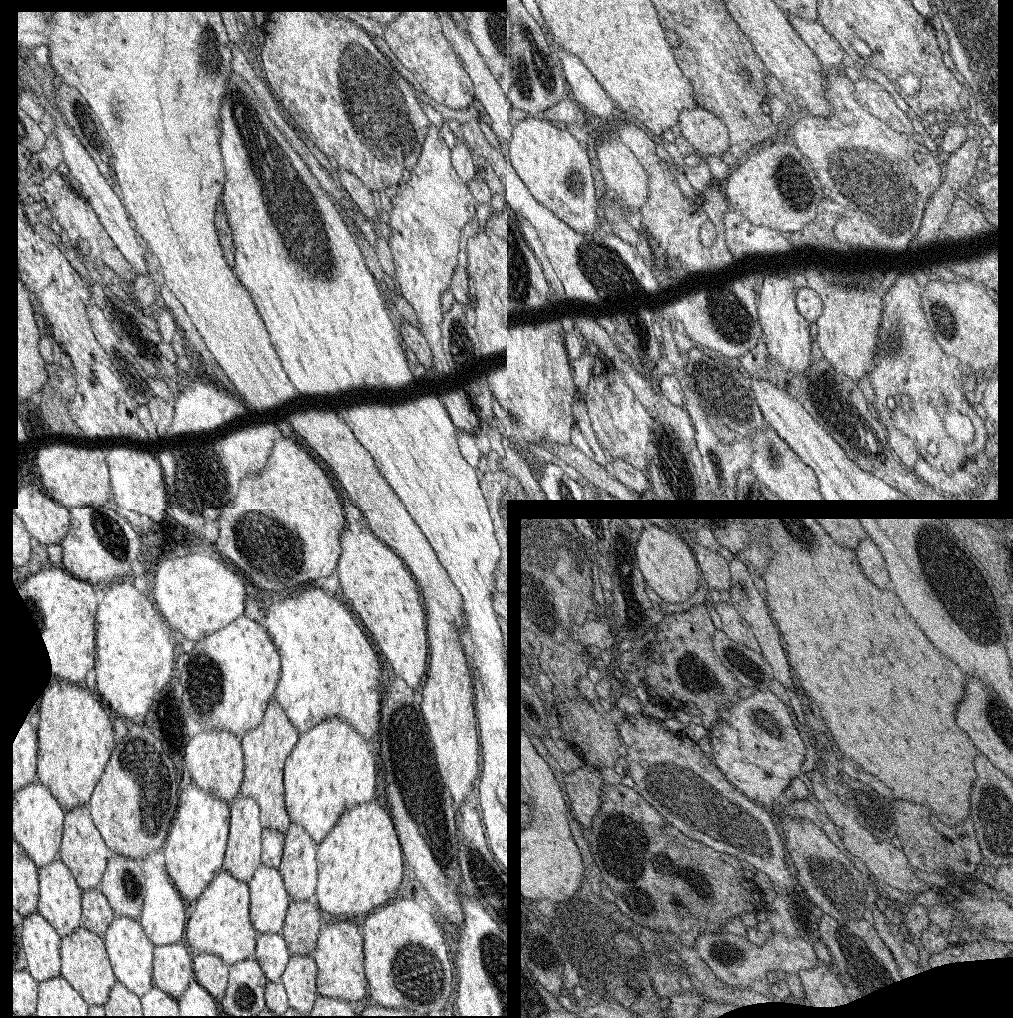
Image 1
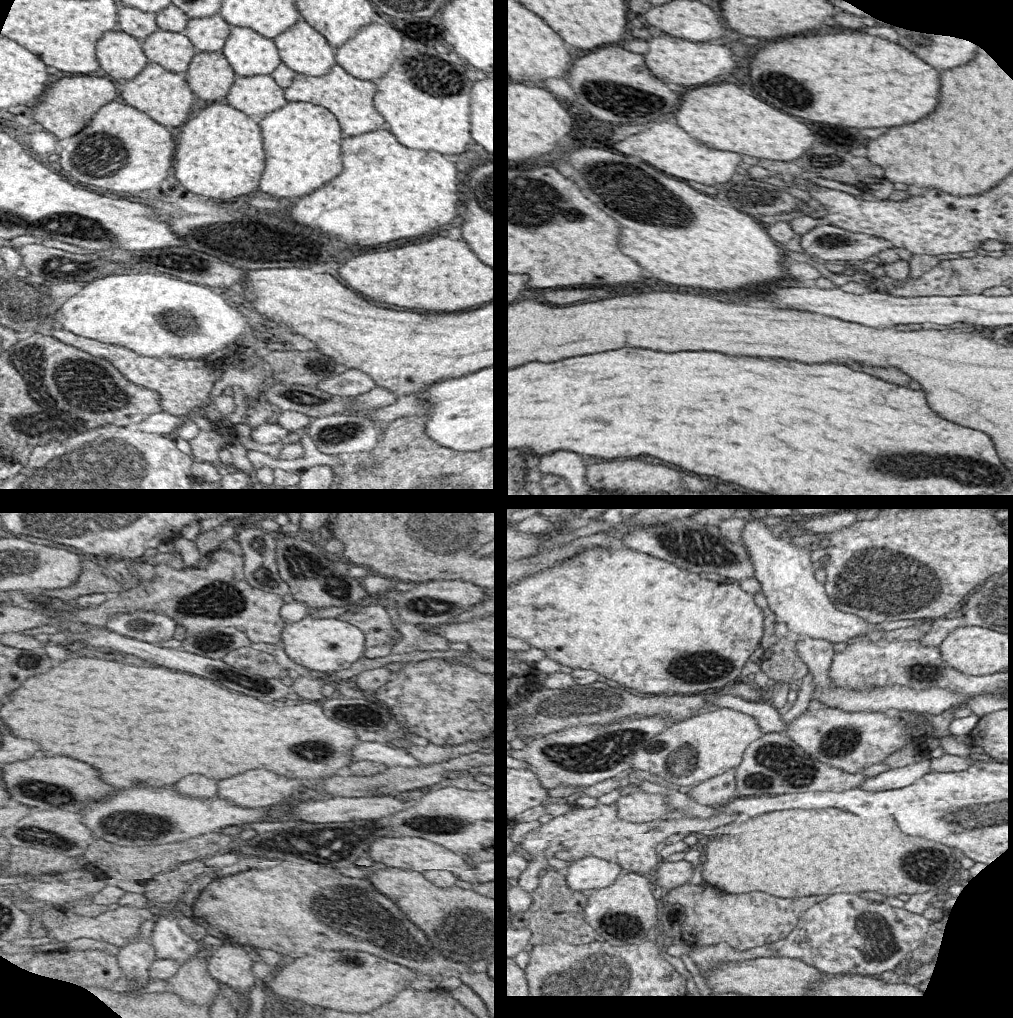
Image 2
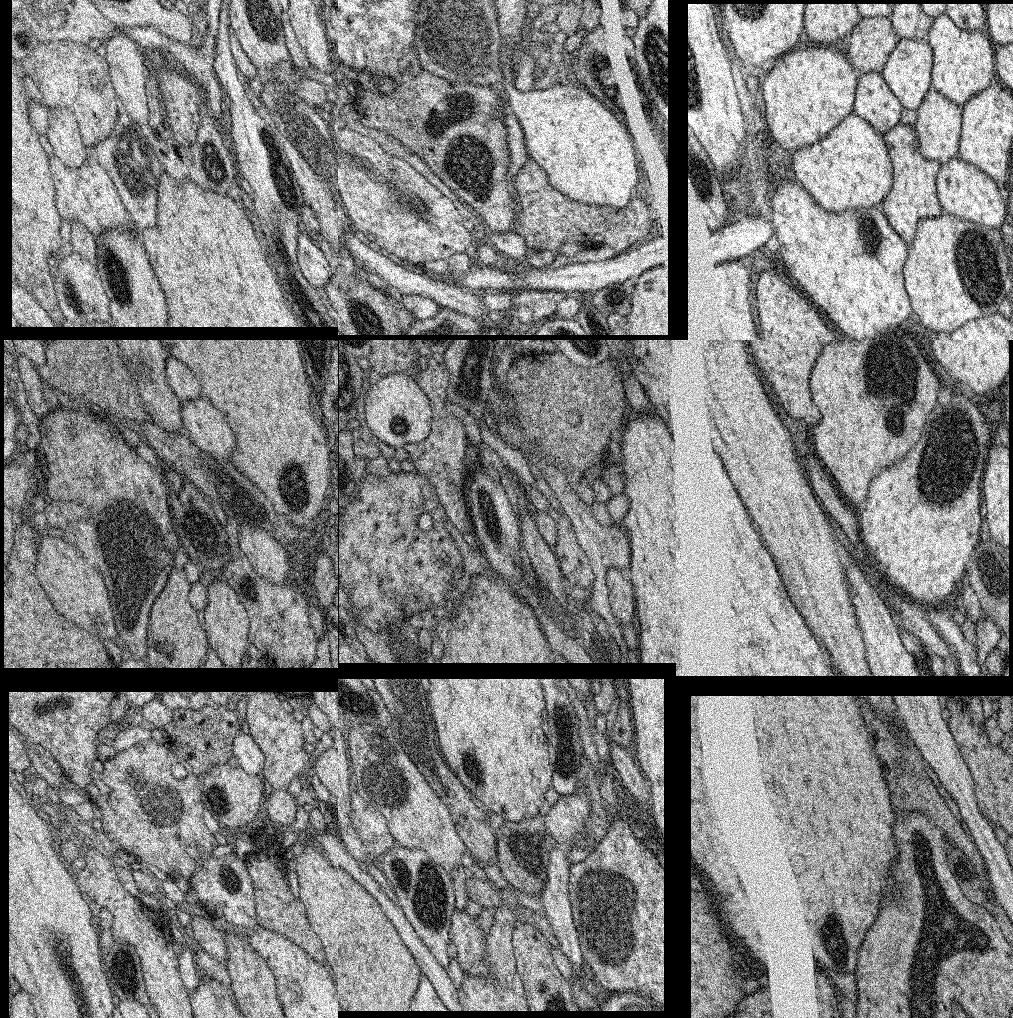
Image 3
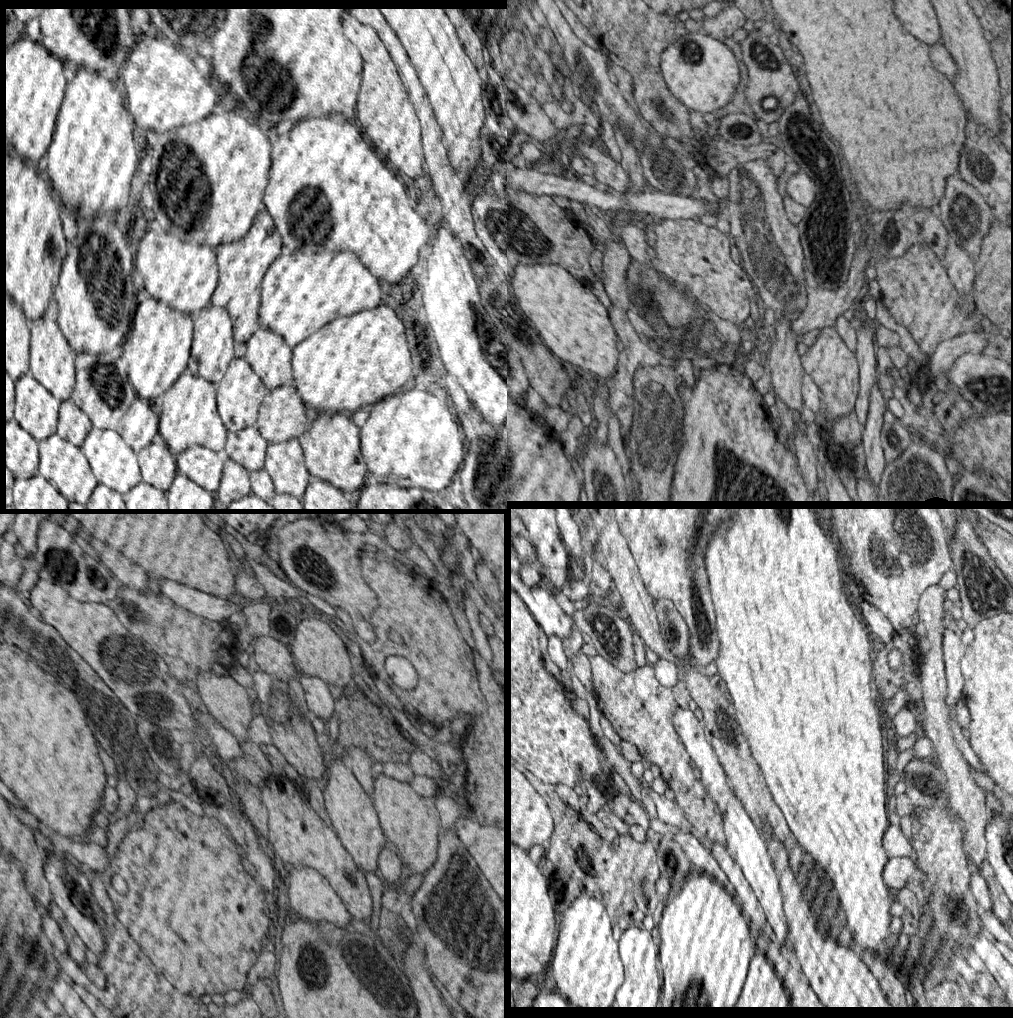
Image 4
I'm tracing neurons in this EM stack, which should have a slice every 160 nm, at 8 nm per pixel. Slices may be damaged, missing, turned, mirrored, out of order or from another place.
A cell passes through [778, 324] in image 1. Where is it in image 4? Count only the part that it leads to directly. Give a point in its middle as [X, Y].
[354, 817]

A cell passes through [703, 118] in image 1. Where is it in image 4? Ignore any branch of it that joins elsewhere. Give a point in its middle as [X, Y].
[275, 659]

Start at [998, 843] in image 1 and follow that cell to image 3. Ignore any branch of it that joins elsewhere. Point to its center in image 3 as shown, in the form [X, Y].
[128, 158]

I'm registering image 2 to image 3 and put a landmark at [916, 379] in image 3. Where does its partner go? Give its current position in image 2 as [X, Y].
[518, 177]

